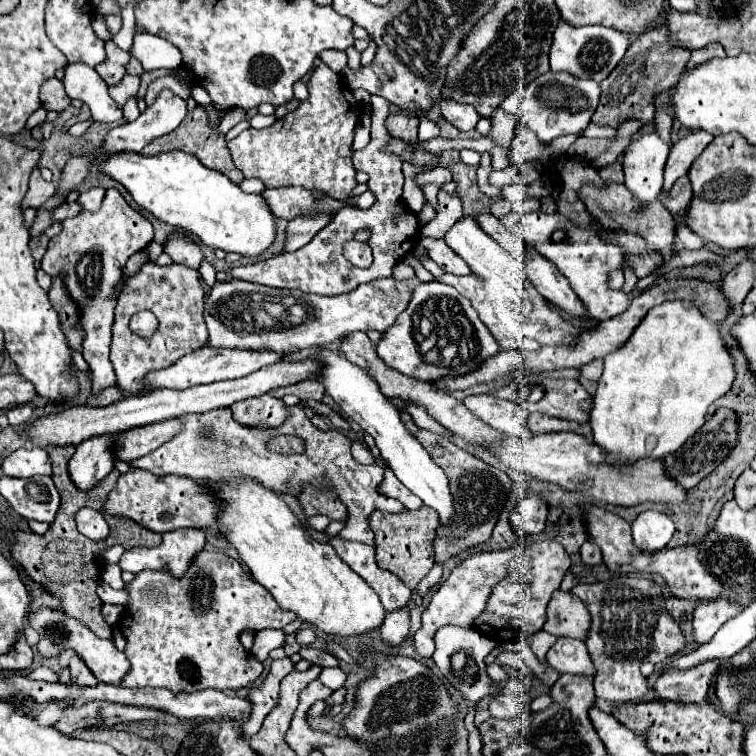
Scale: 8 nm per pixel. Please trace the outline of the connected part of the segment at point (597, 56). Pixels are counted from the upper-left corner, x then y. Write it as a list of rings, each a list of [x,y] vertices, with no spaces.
[[[561,20],[553,34],[553,44],[551,44],[551,52],[549,52],[551,70],[553,72],[563,70],[577,78],[593,78],[593,80],[601,82],[611,74],[611,70],[625,56],[629,44],[631,44],[631,34],[627,34],[627,32],[617,32],[615,28],[605,28],[605,26],[573,28],[571,24],[565,24],[565,20]]]

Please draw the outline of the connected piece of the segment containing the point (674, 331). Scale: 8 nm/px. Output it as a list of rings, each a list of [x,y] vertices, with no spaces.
[[[667,300],[655,308],[651,308],[645,318],[641,320],[641,324],[633,330],[633,334],[629,336],[629,340],[625,340],[625,344],[617,350],[611,352],[611,356],[605,356],[605,370],[603,370],[603,376],[599,380],[599,386],[597,386],[597,392],[595,392],[595,406],[591,410],[591,428],[593,428],[593,440],[599,448],[603,448],[609,456],[609,462],[613,462],[615,466],[625,466],[625,464],[633,464],[637,458],[661,458],[669,452],[675,452],[679,450],[703,424],[705,424],[705,416],[707,416],[707,408],[721,396],[725,396],[729,392],[729,388],[733,386],[733,380],[735,380],[737,372],[735,372],[735,360],[733,356],[729,354],[723,338],[721,338],[721,332],[719,332],[719,324],[717,322],[711,322],[707,320],[699,306],[693,302],[693,300]]]

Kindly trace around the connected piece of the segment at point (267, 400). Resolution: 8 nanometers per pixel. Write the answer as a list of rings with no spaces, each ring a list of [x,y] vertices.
[[[269,394],[241,400],[231,406],[231,412],[237,422],[247,424],[247,426],[263,426],[263,428],[279,426],[279,424],[283,424],[283,420],[287,416],[285,402],[277,400]]]

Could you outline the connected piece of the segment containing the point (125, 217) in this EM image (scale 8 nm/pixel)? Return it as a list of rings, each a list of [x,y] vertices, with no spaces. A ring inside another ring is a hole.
[[[107,190],[103,206],[99,212],[87,212],[63,220],[63,230],[59,236],[51,238],[49,248],[41,260],[41,268],[57,276],[65,272],[65,284],[71,292],[71,298],[79,304],[81,320],[83,320],[83,358],[91,366],[91,394],[103,392],[115,384],[113,364],[109,360],[111,346],[111,326],[113,326],[113,310],[115,310],[115,286],[121,280],[121,270],[131,254],[145,248],[153,240],[151,222],[133,210],[119,190]],[[121,250],[121,252],[117,252]]]

